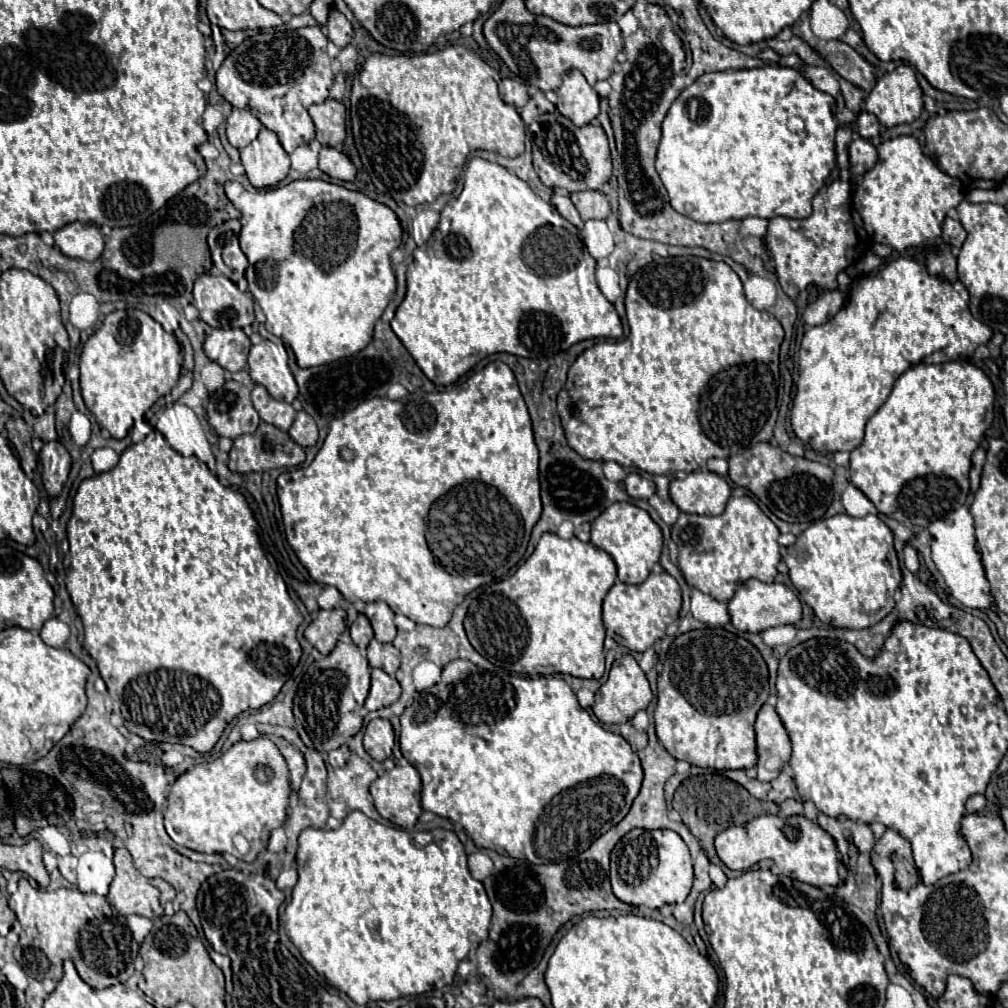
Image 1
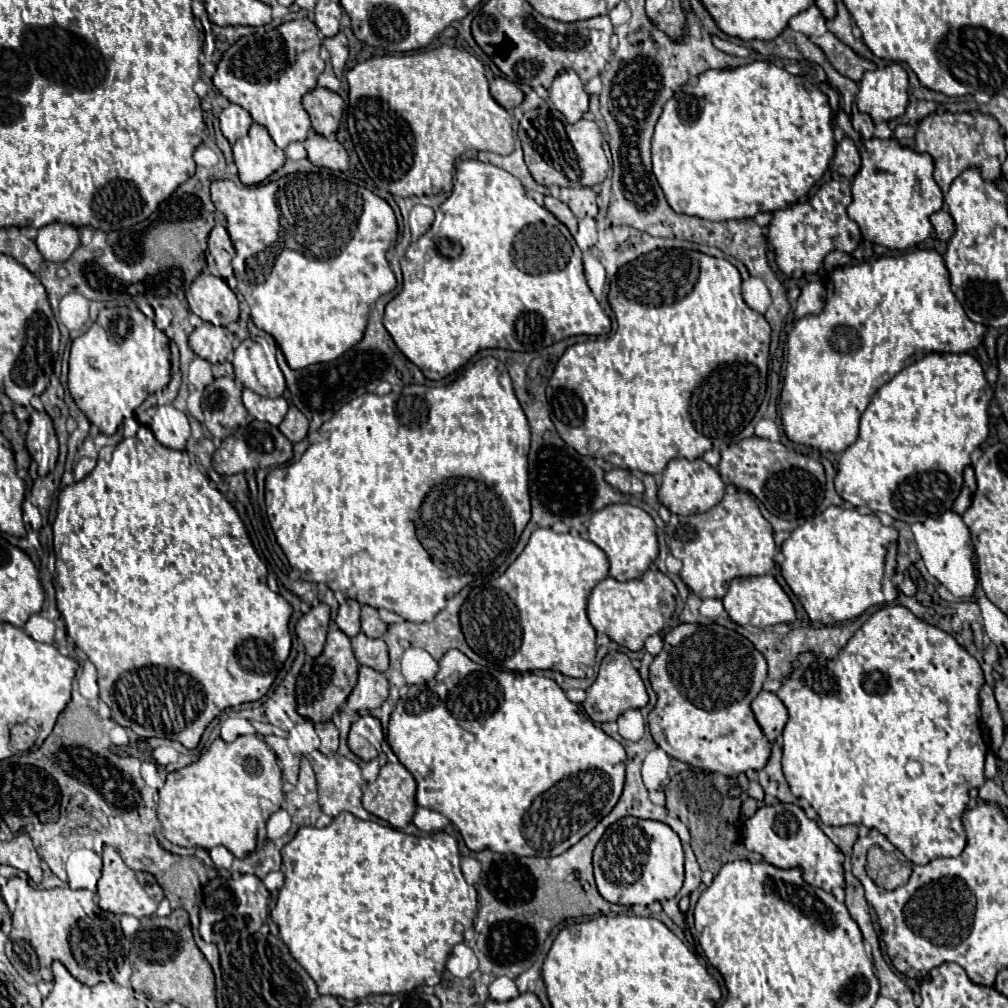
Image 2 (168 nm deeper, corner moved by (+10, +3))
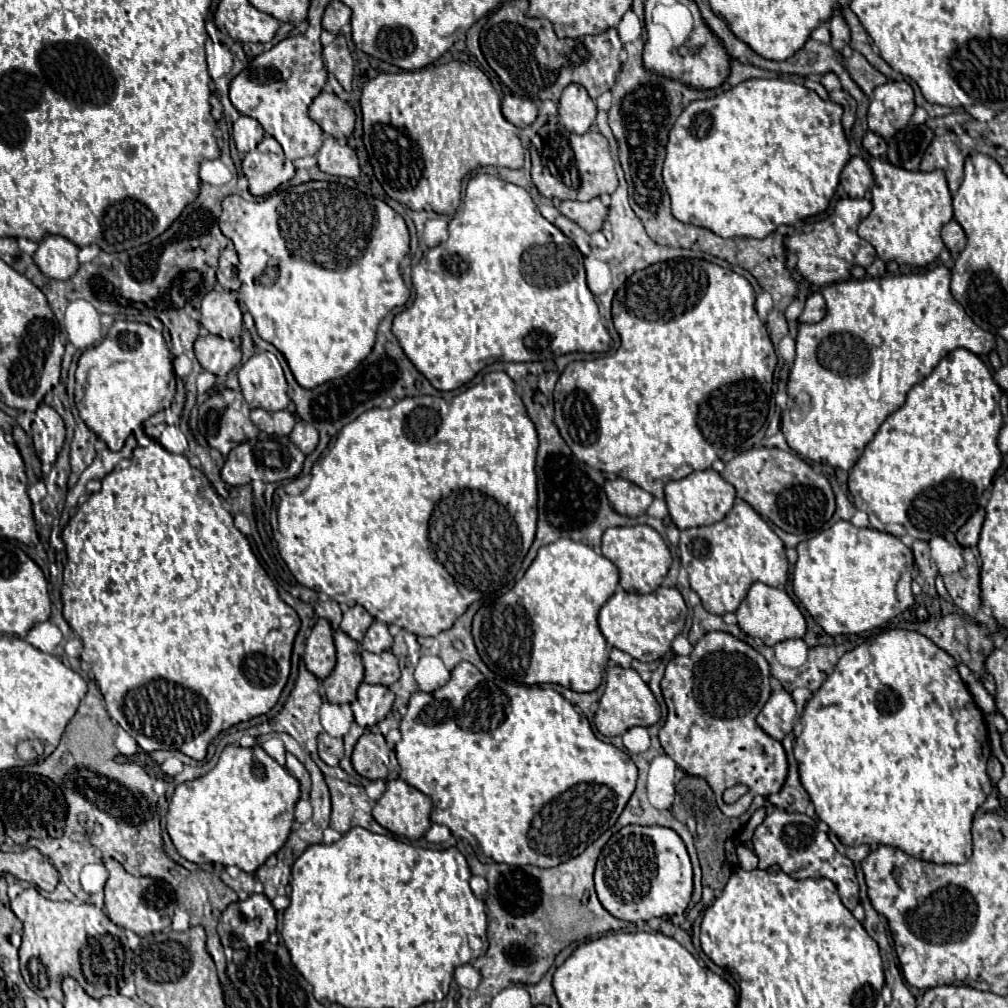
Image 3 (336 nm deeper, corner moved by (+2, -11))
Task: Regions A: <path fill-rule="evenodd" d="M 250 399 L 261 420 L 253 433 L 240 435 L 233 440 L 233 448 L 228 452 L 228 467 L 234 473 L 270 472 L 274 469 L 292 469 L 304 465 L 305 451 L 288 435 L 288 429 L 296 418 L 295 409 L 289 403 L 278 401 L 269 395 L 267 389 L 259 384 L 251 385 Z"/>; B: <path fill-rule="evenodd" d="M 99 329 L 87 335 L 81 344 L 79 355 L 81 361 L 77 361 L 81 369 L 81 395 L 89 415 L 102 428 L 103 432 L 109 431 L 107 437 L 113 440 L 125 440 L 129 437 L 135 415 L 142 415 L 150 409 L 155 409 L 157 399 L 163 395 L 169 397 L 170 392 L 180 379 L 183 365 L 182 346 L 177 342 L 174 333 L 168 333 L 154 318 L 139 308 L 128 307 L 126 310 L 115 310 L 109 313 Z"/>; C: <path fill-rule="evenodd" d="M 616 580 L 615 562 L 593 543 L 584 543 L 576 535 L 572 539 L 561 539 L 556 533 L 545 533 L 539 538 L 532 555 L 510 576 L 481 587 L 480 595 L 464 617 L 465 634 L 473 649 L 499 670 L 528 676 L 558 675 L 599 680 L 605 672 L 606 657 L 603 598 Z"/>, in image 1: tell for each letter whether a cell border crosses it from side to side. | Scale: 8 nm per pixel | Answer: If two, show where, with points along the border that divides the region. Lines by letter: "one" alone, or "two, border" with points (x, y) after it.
A: two, border (261, 421), (274, 424), (287, 432)
B: one
C: one

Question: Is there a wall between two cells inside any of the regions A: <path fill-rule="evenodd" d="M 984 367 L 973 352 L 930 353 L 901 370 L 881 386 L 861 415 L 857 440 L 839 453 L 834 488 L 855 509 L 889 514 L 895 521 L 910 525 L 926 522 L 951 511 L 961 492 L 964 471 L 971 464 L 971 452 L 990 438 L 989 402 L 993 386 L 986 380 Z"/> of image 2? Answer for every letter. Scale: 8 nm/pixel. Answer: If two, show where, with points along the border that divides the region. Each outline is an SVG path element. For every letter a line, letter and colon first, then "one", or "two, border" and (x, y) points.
A: one

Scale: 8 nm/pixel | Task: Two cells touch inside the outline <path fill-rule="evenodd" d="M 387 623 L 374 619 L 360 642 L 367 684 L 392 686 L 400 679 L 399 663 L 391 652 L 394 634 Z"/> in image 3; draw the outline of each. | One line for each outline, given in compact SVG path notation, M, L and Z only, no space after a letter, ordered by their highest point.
M374 619L369 630L365 633L362 642L360 642L361 649L368 650L368 652L378 653L389 650L394 646L394 634L387 623Z
M361 649L361 656L367 684L389 687L400 679L399 663L391 649L378 653Z

